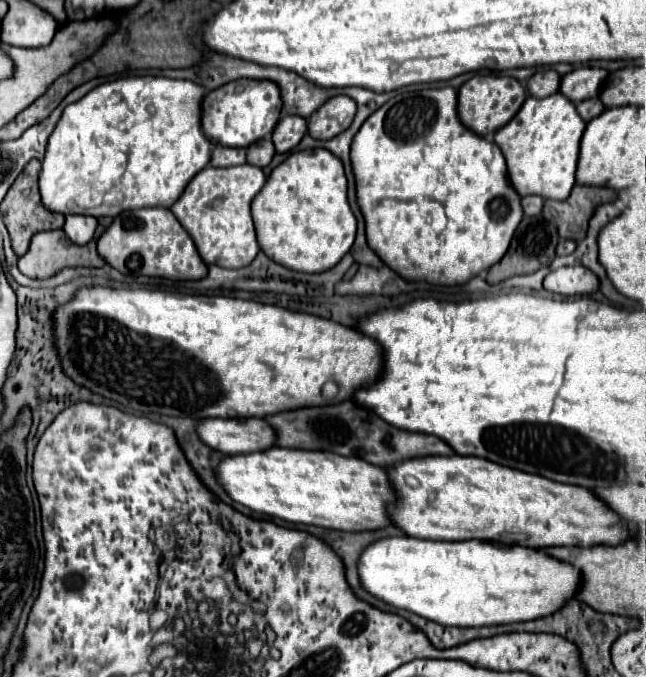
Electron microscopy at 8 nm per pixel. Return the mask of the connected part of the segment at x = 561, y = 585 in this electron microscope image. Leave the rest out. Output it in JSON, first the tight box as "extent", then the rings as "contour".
{"extent":[357,536,579,626],"contour":[[[391,536],[367,544],[357,562],[363,588],[389,606],[415,612],[443,626],[495,626],[535,620],[559,610],[579,588],[579,574],[571,564],[539,550],[499,542],[435,542],[411,536]]]}

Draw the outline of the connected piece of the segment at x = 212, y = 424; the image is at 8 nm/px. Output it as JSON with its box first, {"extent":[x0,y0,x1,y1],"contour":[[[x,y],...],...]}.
{"extent":[195,418,275,454],"contour":[[[203,418],[195,426],[203,444],[223,454],[247,454],[273,446],[275,434],[261,418]]]}

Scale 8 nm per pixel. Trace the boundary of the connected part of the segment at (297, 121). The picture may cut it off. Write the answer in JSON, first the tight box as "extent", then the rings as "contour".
{"extent":[273,116,307,152],"contour":[[[283,116],[273,130],[273,144],[277,152],[293,150],[307,132],[307,122],[301,116]]]}

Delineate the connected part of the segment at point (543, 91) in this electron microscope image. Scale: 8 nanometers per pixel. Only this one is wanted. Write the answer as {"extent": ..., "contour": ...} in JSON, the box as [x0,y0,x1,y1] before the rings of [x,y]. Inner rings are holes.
{"extent":[527,70,561,98],"contour":[[[555,70],[537,72],[537,74],[533,74],[529,78],[527,90],[535,98],[545,98],[545,96],[551,96],[551,94],[555,94],[559,90],[559,80],[561,80],[561,76]]]}

